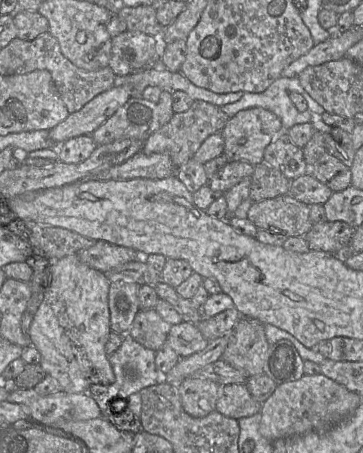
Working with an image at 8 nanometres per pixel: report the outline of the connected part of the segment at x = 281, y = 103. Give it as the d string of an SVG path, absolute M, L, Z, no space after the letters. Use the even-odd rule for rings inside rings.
M279 77L265 91L261 93L245 92L236 102L221 106L221 110L229 117L233 117L239 111L261 107L277 115L282 123L283 130L289 130L296 124L312 123L317 126L315 115L325 112L325 109L316 102L309 93L302 87L298 77ZM290 92L301 94L307 101L306 112L299 111L290 99Z

